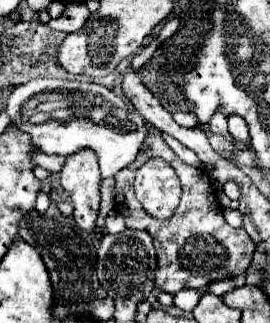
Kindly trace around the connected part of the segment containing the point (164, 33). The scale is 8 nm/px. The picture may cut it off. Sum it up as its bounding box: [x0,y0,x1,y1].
[158,17,180,41]

